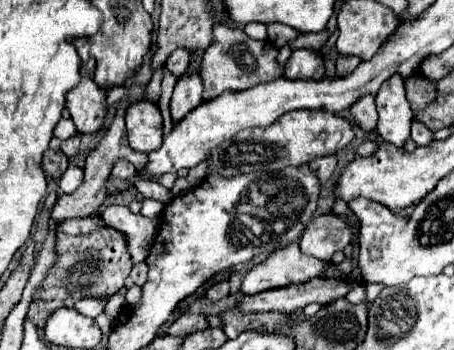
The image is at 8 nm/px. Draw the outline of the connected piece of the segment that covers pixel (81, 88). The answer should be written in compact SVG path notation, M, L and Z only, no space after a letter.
M94 60L82 66L82 80L66 94L66 108L80 134L92 134L102 128L106 118L106 94L92 80Z

